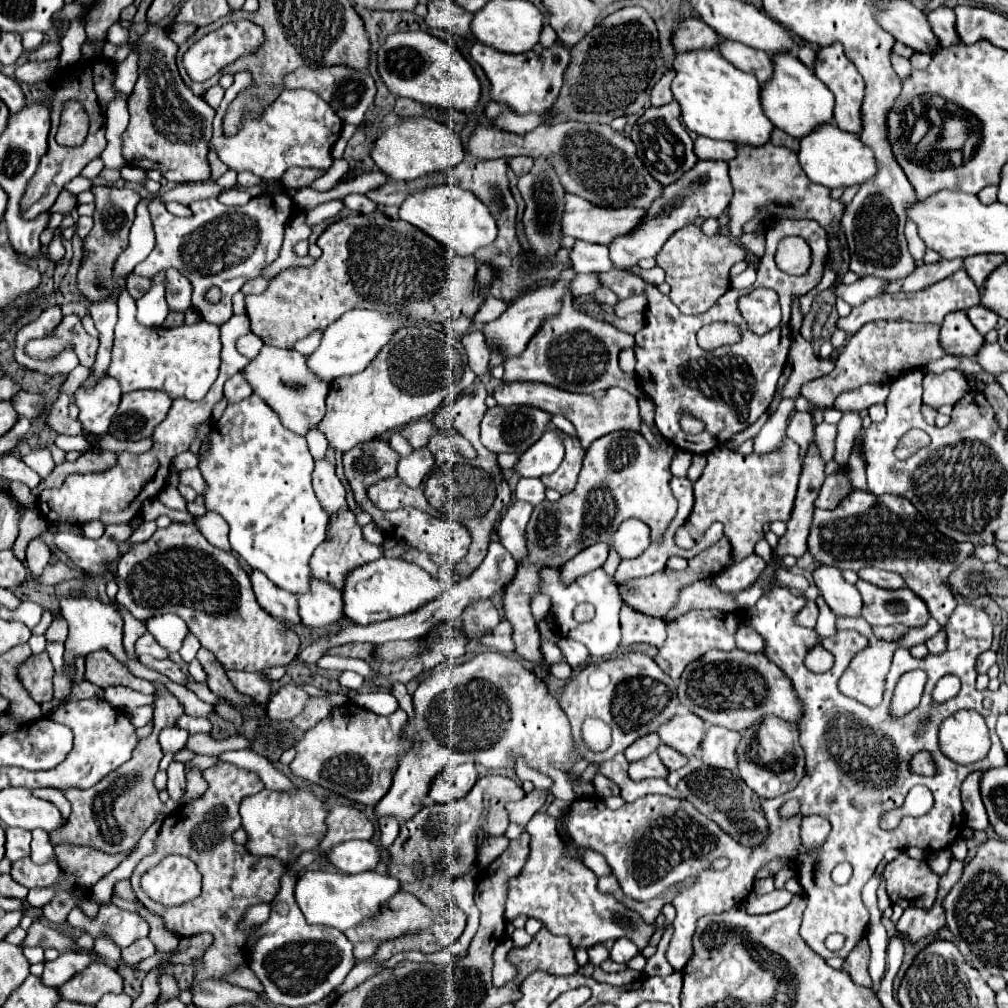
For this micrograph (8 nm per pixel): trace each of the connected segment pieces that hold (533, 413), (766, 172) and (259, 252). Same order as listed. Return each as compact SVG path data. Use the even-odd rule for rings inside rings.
M509 405L509 407L493 407L485 413L481 421L481 441L493 453L511 453L511 451L525 451L529 445L537 443L537 437L547 429L551 415L531 407L531 405Z
M765 143L761 147L751 145L737 145L737 157L729 161L729 177L735 187L735 195L729 205L729 229L733 237L743 235L743 225L757 213L757 209L765 207L769 209L771 217L775 219L813 219L821 227L825 227L827 233L842 234L841 213L845 205L841 205L839 199L829 197L829 189L823 185L817 185L805 177L797 155L791 149L775 147L773 143Z
M277 185L269 193L251 197L243 207L227 207L217 199L195 201L189 207L193 211L191 217L175 217L165 209L165 203L159 197L151 199L149 215L155 231L155 249L133 269L133 273L151 277L157 269L177 267L193 283L193 305L201 317L221 325L233 315L231 297L245 281L261 275L261 271L279 257L285 223L293 215L293 199L287 195L285 187ZM211 287L221 289L221 301L217 305L205 301L205 293Z

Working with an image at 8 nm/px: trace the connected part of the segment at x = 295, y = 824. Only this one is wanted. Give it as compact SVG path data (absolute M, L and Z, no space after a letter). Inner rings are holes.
M263 789L257 795L249 795L241 801L241 827L247 831L247 851L255 857L277 857L283 865L297 861L303 851L315 853L317 863L331 865L327 851L319 851L319 843L327 833L327 807L307 789L271 791Z

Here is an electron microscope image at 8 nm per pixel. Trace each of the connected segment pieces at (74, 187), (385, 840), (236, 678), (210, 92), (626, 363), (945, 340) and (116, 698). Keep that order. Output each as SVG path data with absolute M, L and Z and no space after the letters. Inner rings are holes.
M75 177L75 179L71 179L67 185L65 185L65 189L69 189L71 193L81 193L81 191L89 191L93 187L93 181L91 179L87 179L87 177Z
M381 817L379 819L379 829L381 829L381 835L379 835L379 843L383 849L387 849L391 845L391 841L397 837L397 833L400 831L400 825L397 819L391 819L389 817Z
M229 671L229 679L241 693L249 693L257 701L257 705L265 705L271 695L271 683L267 683L259 673L245 673L245 671Z
M215 85L213 89L207 89L207 93L205 93L205 101L213 107L213 109L217 109L219 107L219 103L221 103L221 99L223 99L223 89L219 87L219 85Z
M623 349L621 355L619 355L619 365L621 365L621 369L623 369L625 373L635 373L635 363L637 363L637 359L635 359L633 349Z
M949 313L941 325L941 345L945 345L949 355L975 357L985 337L973 327L967 313Z
M114 686L105 689L105 698L117 709L131 711L139 706L148 705L148 695L129 687Z

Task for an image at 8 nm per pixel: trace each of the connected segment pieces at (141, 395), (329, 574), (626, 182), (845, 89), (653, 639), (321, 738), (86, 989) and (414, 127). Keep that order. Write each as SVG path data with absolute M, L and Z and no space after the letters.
M155 389L125 393L111 421L109 433L121 441L141 441L151 437L153 429L167 417L171 403L173 399L167 393Z
M347 509L345 513L339 513L329 529L327 529L327 539L329 543L321 543L315 553L313 553L313 561L309 563L311 569L313 569L313 577L317 579L323 579L327 583L331 583L337 591L343 591L343 585L345 585L345 577L347 573L351 573L353 569L365 565L365 563L371 563L379 557L383 557L385 549L387 547L395 547L395 541L389 541L389 543L383 543L383 545L371 545L363 539L363 533L361 533L361 527L357 525L355 521L355 515Z
M565 121L551 127L537 127L533 133L525 135L497 133L497 129L489 129L489 125L477 125L469 139L469 153L481 159L545 155L549 161L553 161L553 167L557 169L567 193L581 195L601 207L637 205L647 209L657 197L663 195L663 185L655 181L645 169L643 161L637 157L637 149L631 137L615 131L609 125Z
M829 45L825 49L819 49L817 63L815 63L815 75L835 95L835 117L833 117L835 125L843 131L859 135L863 129L863 125L861 125L861 103L865 97L865 83L863 83L863 77L857 73L855 65L845 57L841 45Z
M627 605L621 607L621 631L623 647L645 643L659 649L667 639L665 621L657 621L655 617L641 617L641 613L633 613L633 609L627 609Z
M353 703L335 707L323 721L303 735L301 745L297 745L297 755L289 767L295 775L327 787L347 799L377 805L389 791L397 755L405 749L399 737L405 721L407 713L403 709L383 717Z
M91 963L75 973L65 985L57 987L57 993L67 1001L95 1005L105 993L123 993L123 977L113 967Z
M419 117L419 119L405 119L405 125L393 125L393 129L387 129L375 141L371 157L377 163L377 167L389 175L389 179L413 181L429 173L457 167L463 161L465 151L457 133L453 133L447 125L433 121L429 117Z

